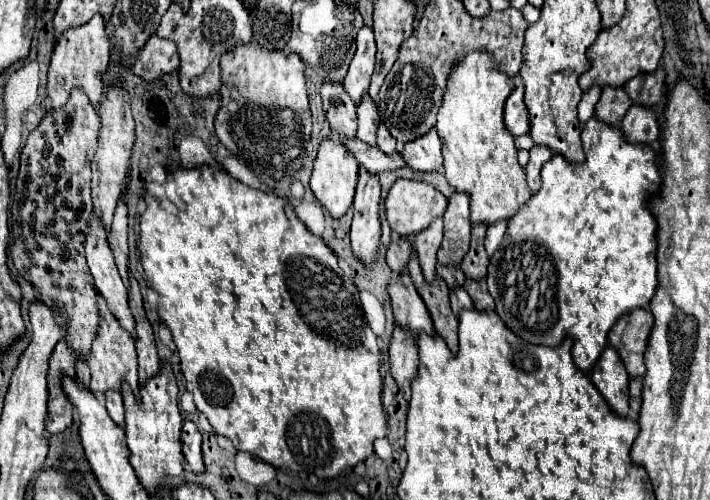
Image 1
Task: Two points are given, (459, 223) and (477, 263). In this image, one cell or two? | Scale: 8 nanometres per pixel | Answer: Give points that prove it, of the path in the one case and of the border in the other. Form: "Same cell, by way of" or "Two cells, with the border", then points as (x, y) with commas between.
Two cells, with the border (460, 266), (461, 262), (463, 261), (463, 258), (465, 257), (465, 254), (467, 254), (470, 248), (472, 238), (472, 226)

